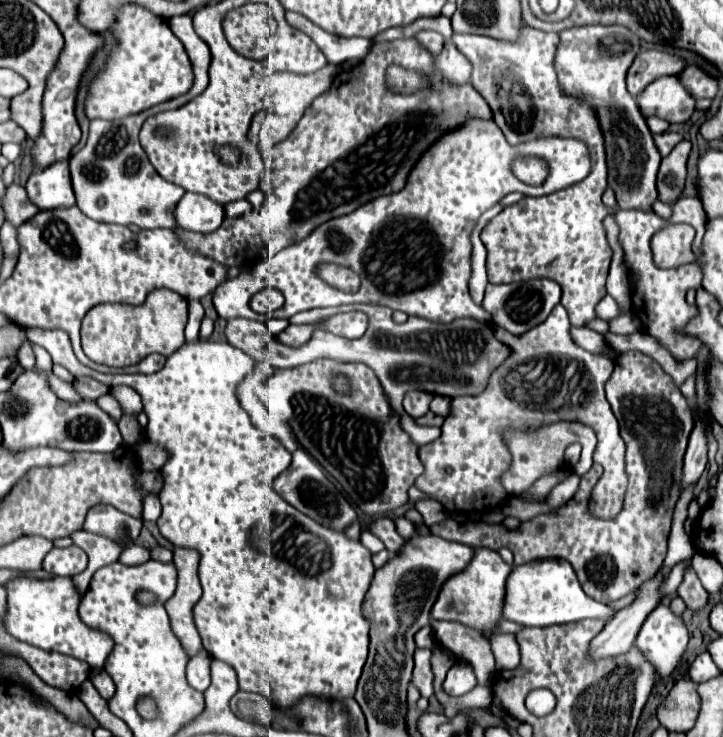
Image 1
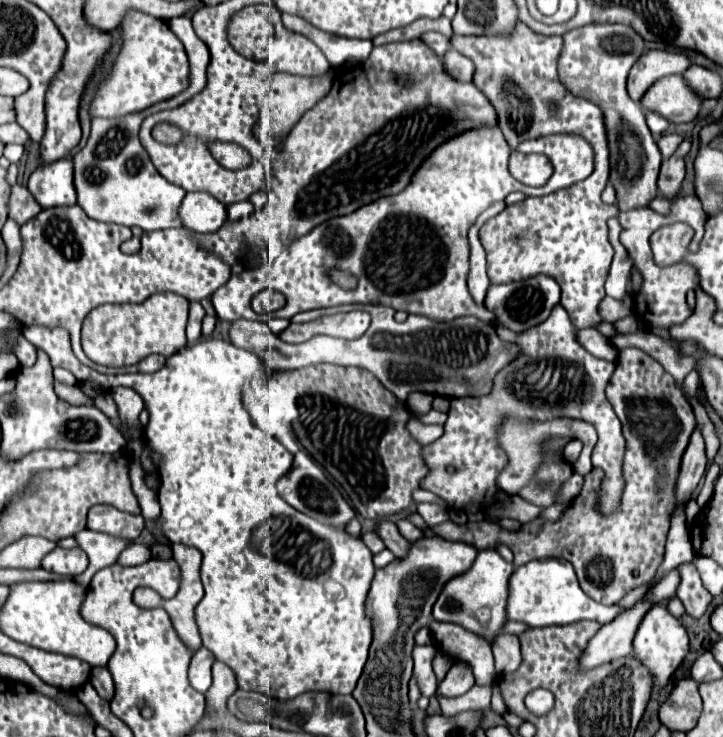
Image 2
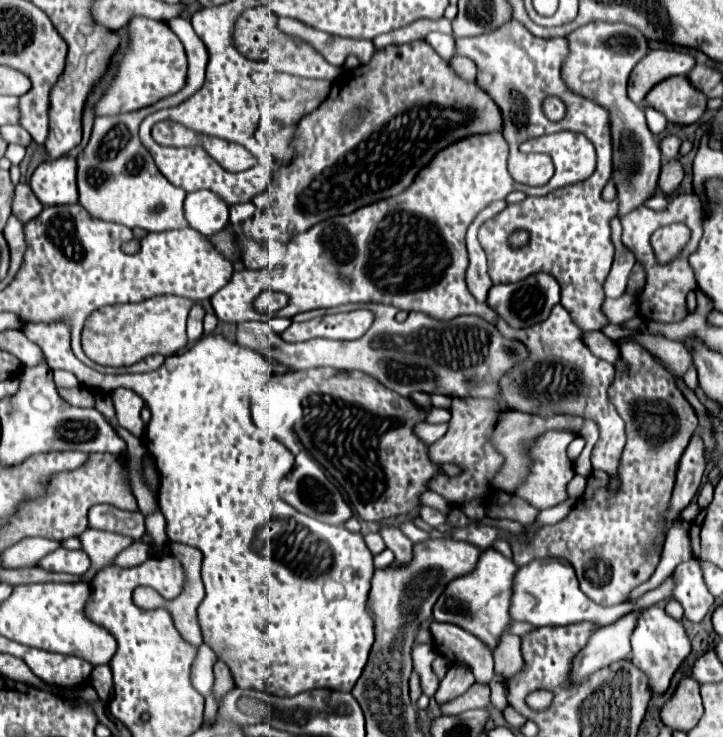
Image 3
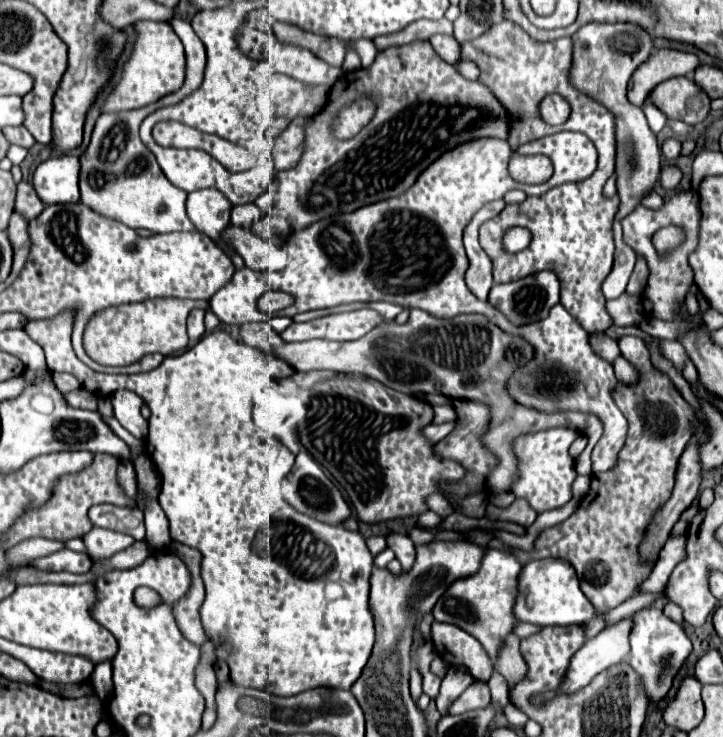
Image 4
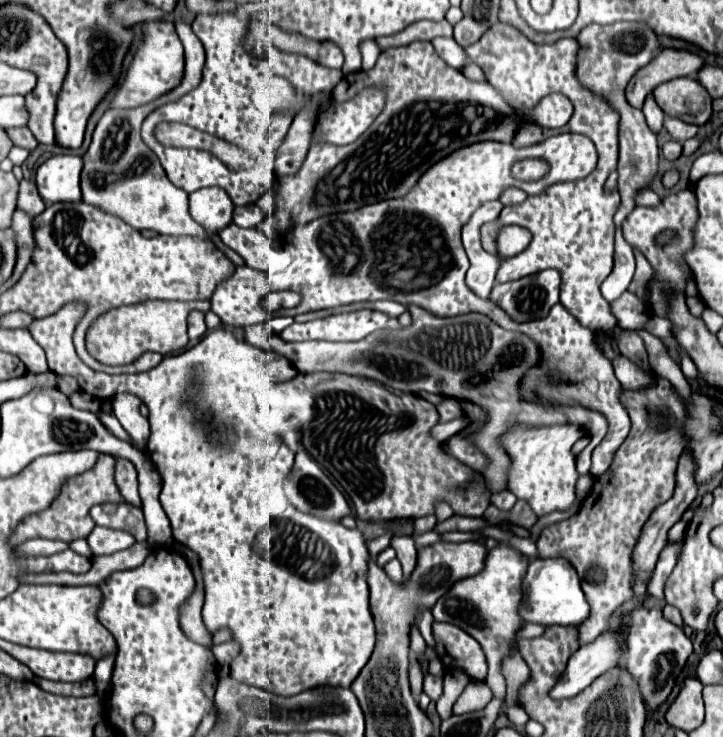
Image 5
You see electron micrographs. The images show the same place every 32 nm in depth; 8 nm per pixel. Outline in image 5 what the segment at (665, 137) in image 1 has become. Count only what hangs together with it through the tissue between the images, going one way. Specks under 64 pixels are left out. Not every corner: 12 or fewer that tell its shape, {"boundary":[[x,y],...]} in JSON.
{"boundary":[[670,140],[662,146],[666,160],[682,154],[682,144]]}

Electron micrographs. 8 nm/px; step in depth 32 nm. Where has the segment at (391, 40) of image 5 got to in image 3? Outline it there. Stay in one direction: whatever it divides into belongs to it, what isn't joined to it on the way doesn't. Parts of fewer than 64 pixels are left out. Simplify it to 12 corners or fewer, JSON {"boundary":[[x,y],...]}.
{"boundary":[[448,18],[416,20],[376,36],[376,48],[424,40],[430,32],[452,34]]}

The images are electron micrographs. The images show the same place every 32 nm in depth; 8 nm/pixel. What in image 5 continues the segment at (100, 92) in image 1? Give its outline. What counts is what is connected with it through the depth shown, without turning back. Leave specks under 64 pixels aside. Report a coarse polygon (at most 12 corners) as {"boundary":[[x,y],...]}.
{"boundary":[[172,22],[146,38],[112,108],[134,108],[180,84],[184,52]]}

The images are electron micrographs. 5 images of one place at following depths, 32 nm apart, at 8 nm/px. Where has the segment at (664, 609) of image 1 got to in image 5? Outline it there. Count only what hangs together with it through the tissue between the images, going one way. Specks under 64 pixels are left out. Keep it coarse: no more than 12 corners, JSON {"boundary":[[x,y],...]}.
{"boundary":[[660,608],[630,614],[626,670],[654,712],[692,642]]}

